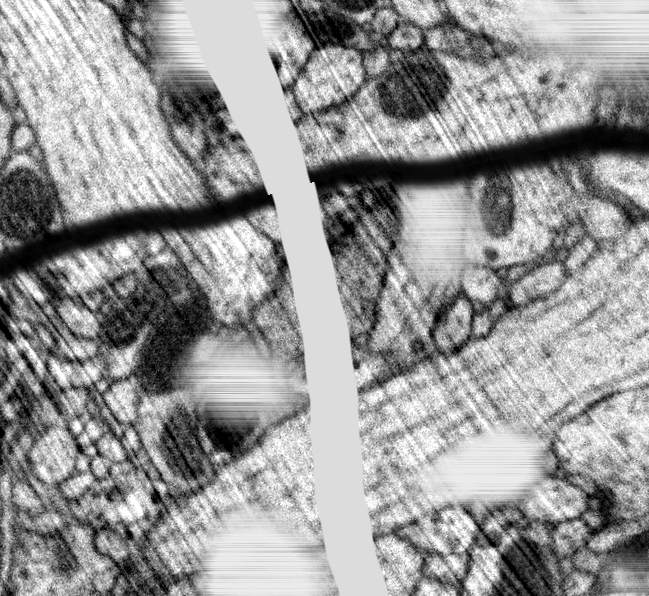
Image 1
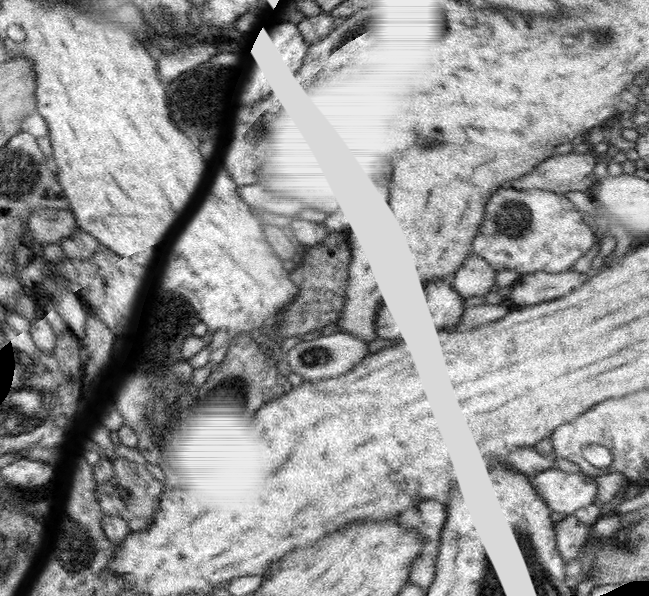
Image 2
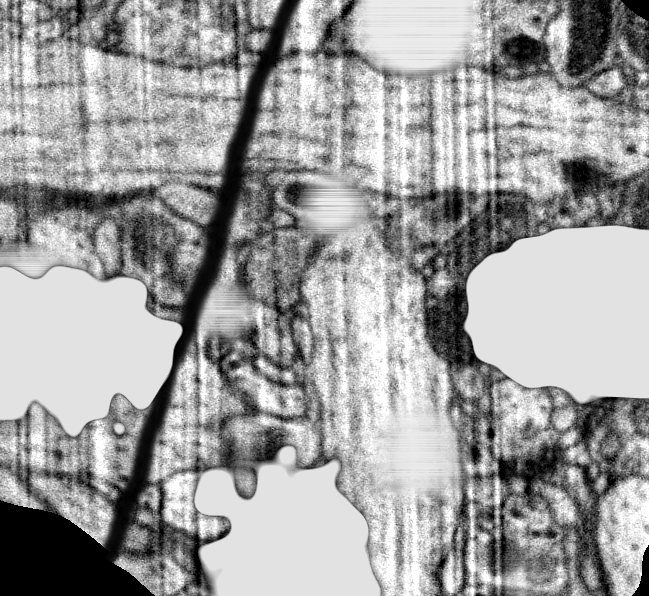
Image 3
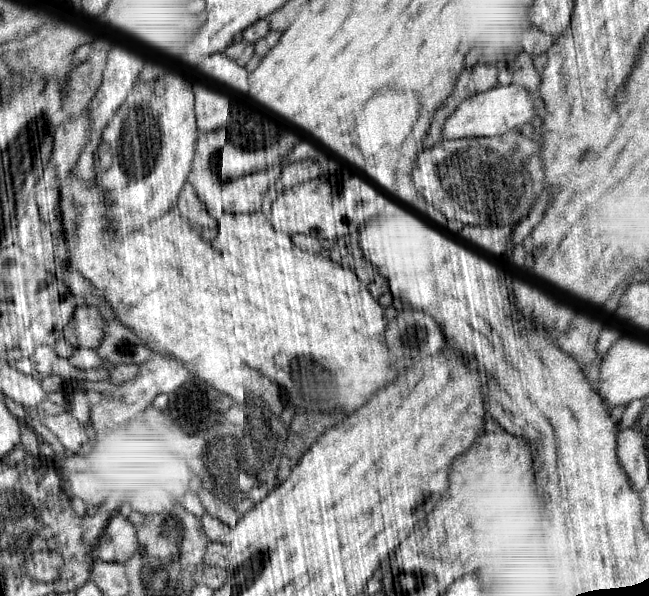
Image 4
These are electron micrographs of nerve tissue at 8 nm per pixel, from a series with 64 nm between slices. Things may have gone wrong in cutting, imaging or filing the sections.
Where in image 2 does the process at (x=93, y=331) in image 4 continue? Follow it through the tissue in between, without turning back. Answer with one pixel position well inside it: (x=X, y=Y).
(x=46, y=225)

